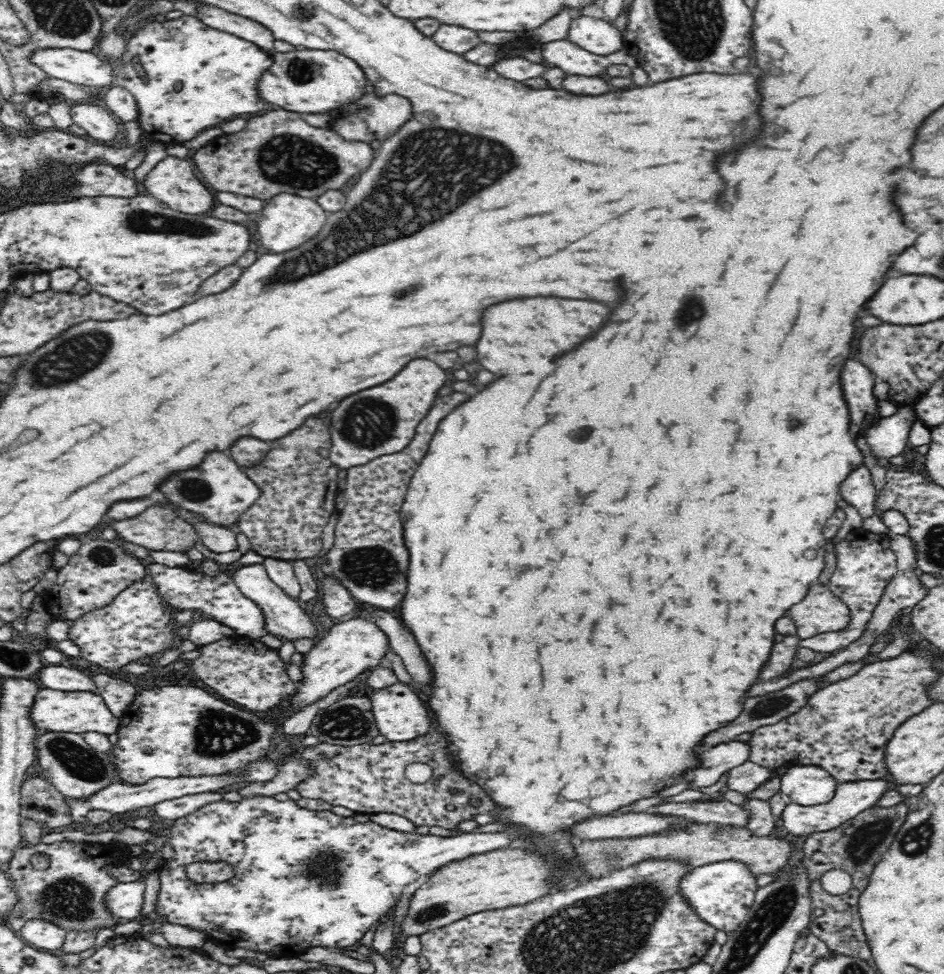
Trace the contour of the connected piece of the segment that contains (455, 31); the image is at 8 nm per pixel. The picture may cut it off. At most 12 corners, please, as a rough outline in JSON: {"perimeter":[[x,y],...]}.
{"perimeter":[[439,26],[432,37],[444,50],[464,54],[480,44],[478,31]]}

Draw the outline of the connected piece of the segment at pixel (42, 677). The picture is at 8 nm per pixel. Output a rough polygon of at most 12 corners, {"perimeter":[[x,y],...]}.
{"perimeter":[[46,664],[36,678],[42,688],[97,693],[82,671]]}

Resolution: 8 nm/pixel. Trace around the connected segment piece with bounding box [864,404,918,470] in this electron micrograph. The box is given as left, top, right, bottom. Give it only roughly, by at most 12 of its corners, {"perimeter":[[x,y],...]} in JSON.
{"perimeter":[[916,404],[897,407],[864,436],[871,454],[890,470],[918,420]]}

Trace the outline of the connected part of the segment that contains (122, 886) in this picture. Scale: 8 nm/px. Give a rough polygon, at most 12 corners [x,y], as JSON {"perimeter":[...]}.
{"perimeter":[[146,878],[116,883],[105,894],[115,918],[135,920],[144,902]]}

